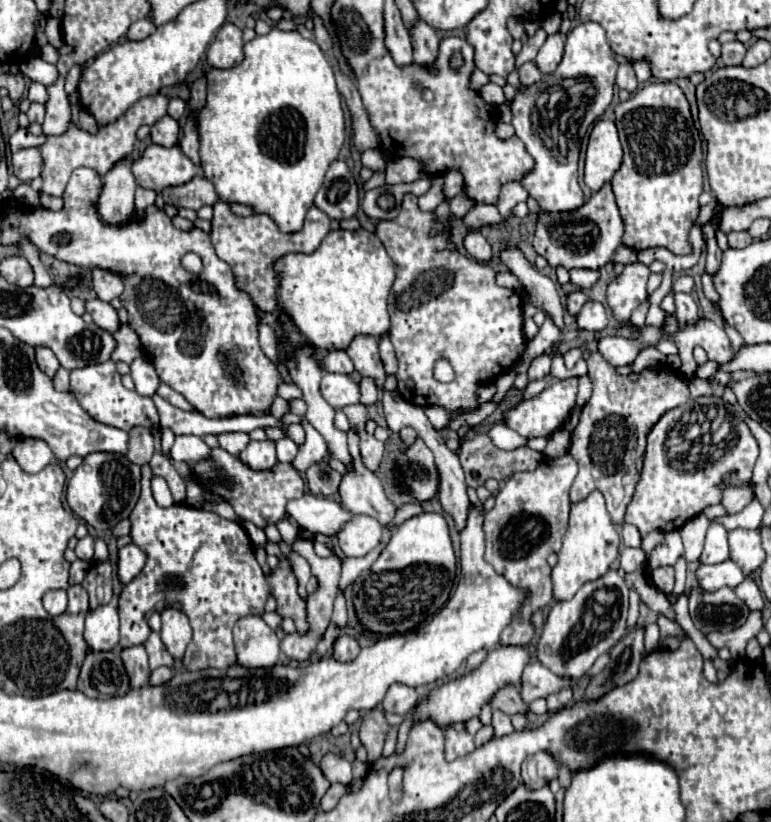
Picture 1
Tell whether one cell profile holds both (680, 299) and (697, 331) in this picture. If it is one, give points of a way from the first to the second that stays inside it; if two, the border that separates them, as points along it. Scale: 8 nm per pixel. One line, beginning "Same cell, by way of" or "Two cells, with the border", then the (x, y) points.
Two cells, with the border (675, 315), (681, 323), (695, 322), (696, 320), (699, 320), (699, 317), (701, 316)

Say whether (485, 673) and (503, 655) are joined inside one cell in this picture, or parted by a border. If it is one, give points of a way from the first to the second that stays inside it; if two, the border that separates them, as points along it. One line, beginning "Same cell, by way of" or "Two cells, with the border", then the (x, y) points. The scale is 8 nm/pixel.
Same cell, by way of (494, 661)

